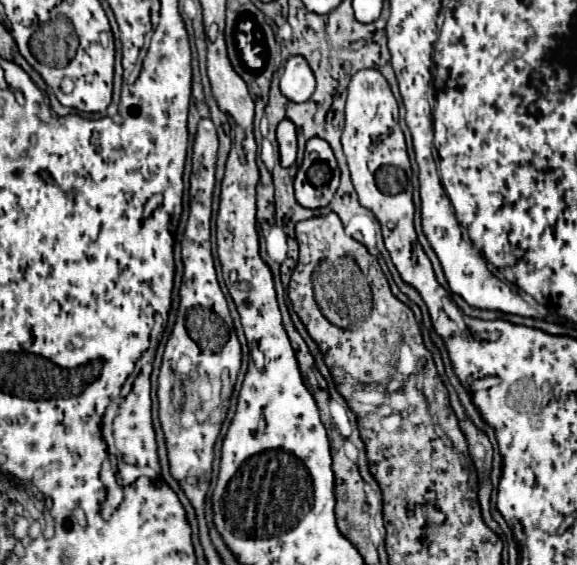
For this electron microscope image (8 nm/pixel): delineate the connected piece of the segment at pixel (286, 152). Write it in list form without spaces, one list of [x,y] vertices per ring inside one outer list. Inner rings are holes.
[[[283,119],[277,127],[277,141],[279,141],[279,153],[281,153],[281,165],[291,167],[295,163],[297,153],[297,137],[295,137],[295,125],[289,119]]]

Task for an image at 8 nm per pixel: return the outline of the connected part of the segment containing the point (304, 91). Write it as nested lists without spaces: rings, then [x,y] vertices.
[[[293,55],[287,59],[281,73],[281,93],[295,103],[307,101],[315,91],[315,77],[305,57]]]

